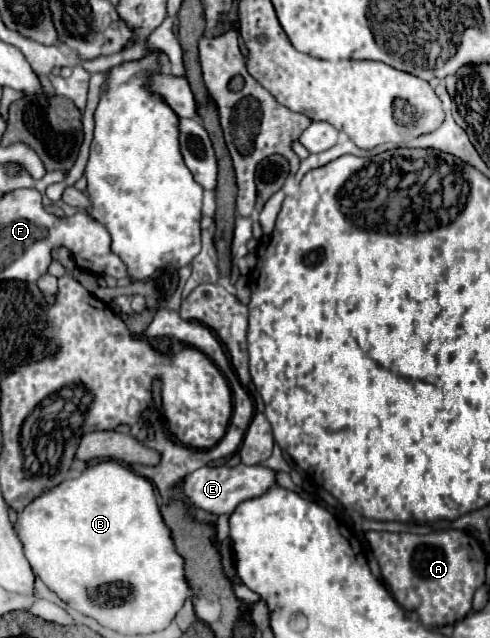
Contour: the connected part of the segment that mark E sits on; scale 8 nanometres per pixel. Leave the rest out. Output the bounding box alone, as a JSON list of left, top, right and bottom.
[182,465,276,515]

